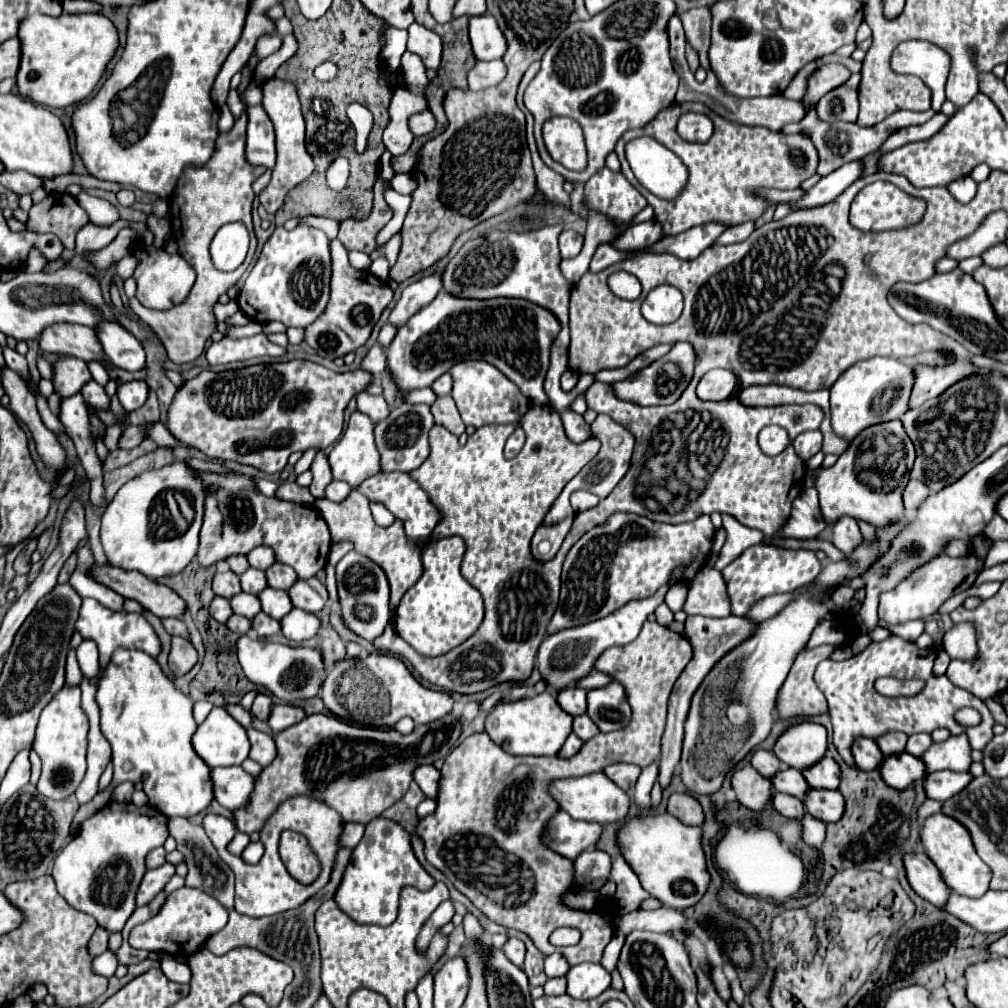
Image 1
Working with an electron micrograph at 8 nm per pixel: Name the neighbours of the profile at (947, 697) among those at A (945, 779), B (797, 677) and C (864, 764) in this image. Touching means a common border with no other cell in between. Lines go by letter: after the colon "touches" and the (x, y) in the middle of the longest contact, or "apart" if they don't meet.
A: apart
B: touches (817, 684)
C: touches (853, 744)

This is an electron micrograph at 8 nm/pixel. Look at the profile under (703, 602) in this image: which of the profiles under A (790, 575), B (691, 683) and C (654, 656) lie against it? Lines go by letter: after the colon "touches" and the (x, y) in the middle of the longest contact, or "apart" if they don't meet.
A: touches (727, 592)
B: touches (709, 616)
C: apart

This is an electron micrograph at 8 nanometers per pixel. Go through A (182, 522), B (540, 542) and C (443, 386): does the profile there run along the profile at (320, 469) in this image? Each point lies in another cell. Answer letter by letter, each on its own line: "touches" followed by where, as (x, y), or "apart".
A: apart
B: apart
C: apart

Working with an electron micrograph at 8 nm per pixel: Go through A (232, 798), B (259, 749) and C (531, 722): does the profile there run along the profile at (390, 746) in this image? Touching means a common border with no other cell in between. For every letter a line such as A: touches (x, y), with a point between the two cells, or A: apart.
A: touches (249, 798)
B: touches (275, 750)
C: apart

